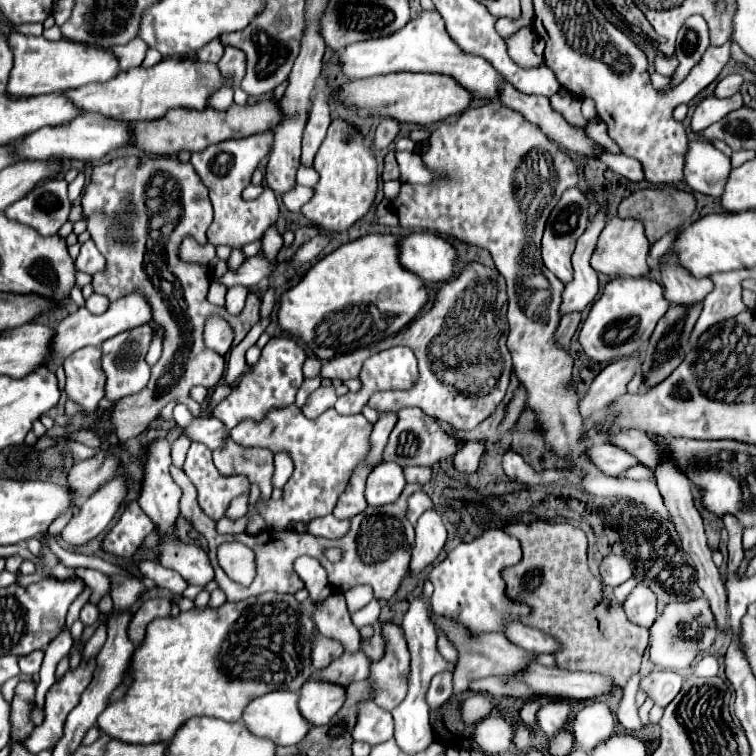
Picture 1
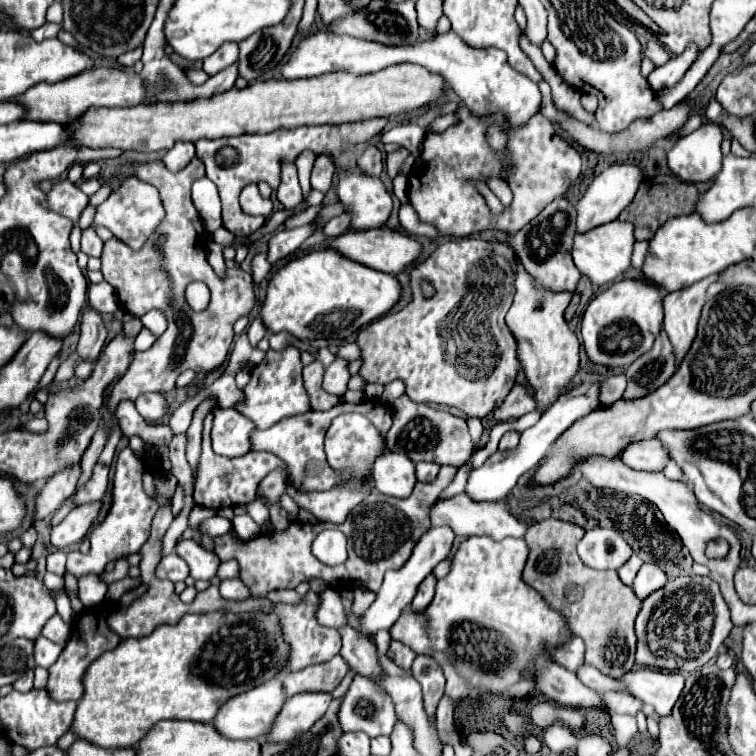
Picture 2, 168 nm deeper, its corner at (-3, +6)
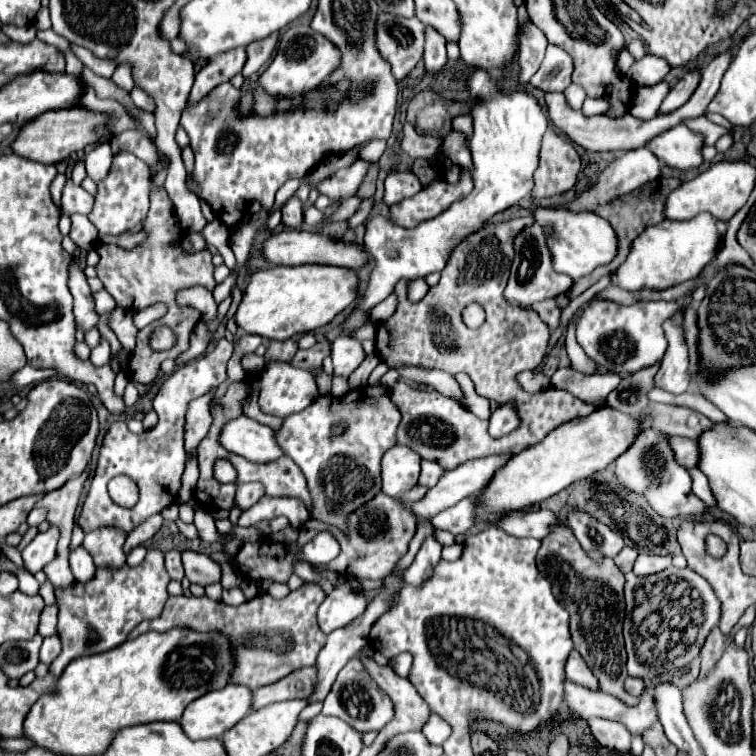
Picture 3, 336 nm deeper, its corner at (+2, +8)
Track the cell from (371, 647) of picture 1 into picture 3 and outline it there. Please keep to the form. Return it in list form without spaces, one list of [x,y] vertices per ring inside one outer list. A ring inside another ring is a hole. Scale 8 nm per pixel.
[[[401,653],[399,657],[393,657],[393,659],[389,661],[389,667],[393,667],[397,675],[407,677],[407,675],[409,675],[409,669],[411,669],[411,661],[413,661],[413,657],[411,657],[411,655]]]

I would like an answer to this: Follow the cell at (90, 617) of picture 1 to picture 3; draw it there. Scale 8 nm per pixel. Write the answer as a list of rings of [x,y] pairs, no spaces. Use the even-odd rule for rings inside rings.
[[[77,547],[77,549],[71,553],[69,565],[71,565],[71,571],[73,571],[73,575],[75,575],[75,581],[87,583],[87,581],[93,579],[93,575],[95,575],[95,563],[93,563],[91,555],[89,555],[83,547]]]

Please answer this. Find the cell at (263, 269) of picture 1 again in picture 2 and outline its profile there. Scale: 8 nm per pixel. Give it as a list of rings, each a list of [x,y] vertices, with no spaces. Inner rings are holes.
[[[310,221],[310,223],[302,225],[302,227],[284,229],[284,231],[276,233],[276,235],[272,235],[270,245],[268,245],[268,261],[276,263],[278,259],[294,253],[300,247],[300,243],[314,233],[314,229],[316,229],[316,223]]]

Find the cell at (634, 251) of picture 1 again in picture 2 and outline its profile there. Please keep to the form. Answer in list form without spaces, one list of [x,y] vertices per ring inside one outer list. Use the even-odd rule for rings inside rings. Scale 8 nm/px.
[[[616,219],[606,225],[594,227],[586,233],[576,233],[572,245],[572,259],[578,271],[586,275],[594,285],[606,285],[620,279],[628,271],[632,245],[634,245],[634,227],[630,223],[622,223]]]

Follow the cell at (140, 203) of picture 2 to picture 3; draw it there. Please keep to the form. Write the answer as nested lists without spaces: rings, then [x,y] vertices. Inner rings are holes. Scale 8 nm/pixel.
[[[119,153],[113,157],[113,165],[107,179],[97,185],[99,191],[95,197],[95,207],[89,213],[89,221],[99,229],[99,233],[121,235],[145,221],[149,211],[149,177],[151,169],[135,155]]]

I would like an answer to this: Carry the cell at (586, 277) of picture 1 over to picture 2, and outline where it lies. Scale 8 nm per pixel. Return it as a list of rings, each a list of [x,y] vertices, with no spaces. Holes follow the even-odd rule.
[[[616,163],[616,165],[610,165],[608,169],[604,169],[590,183],[584,197],[576,203],[576,213],[578,213],[576,227],[578,227],[578,231],[586,233],[588,229],[594,229],[594,227],[604,225],[608,221],[614,221],[622,213],[622,209],[626,209],[632,203],[632,199],[634,199],[642,181],[644,181],[644,171],[634,163],[624,163],[624,165]]]

